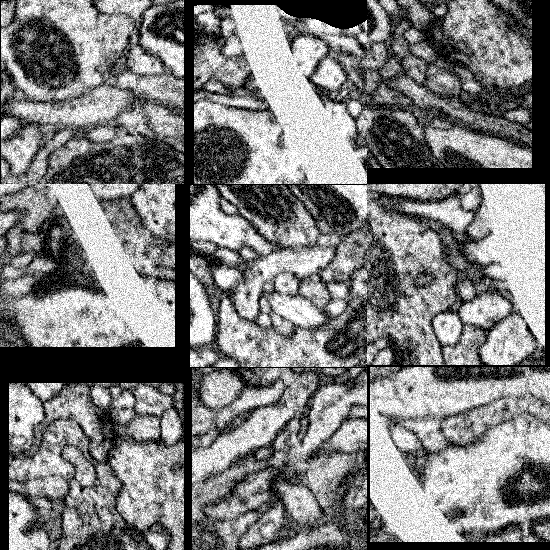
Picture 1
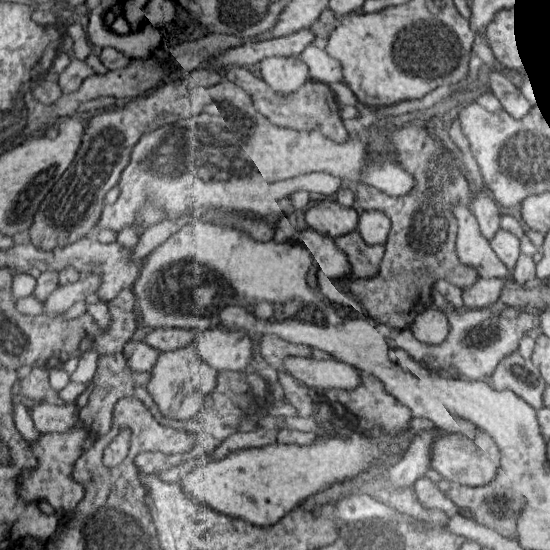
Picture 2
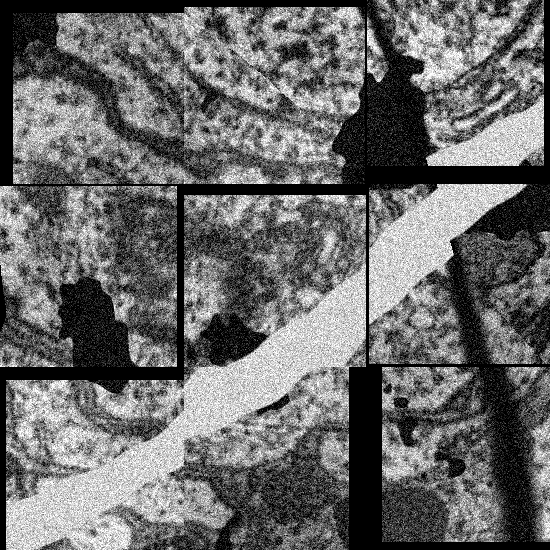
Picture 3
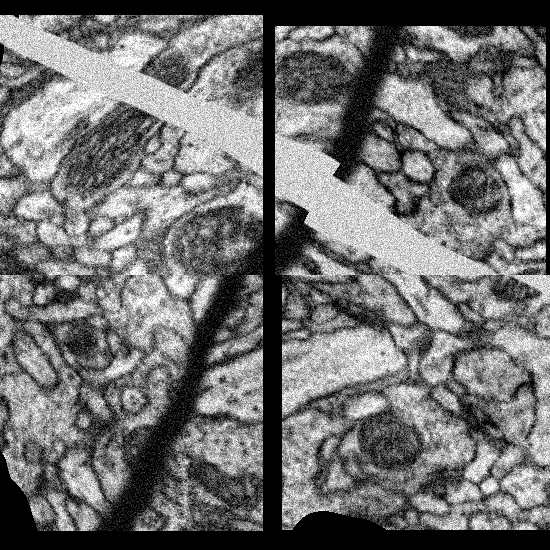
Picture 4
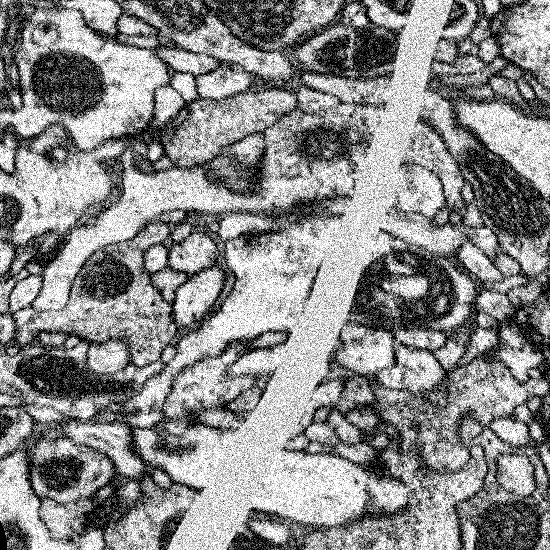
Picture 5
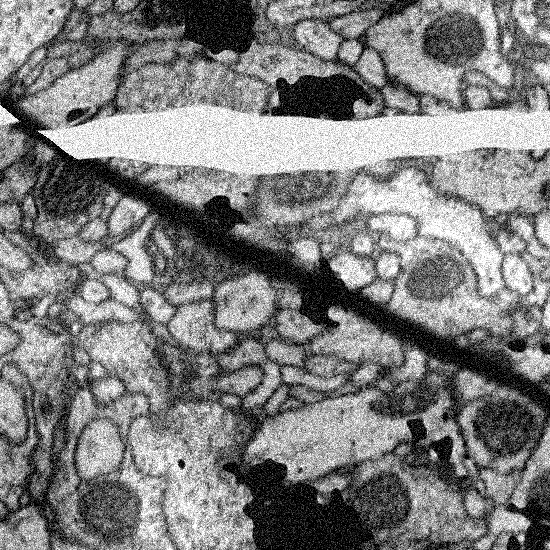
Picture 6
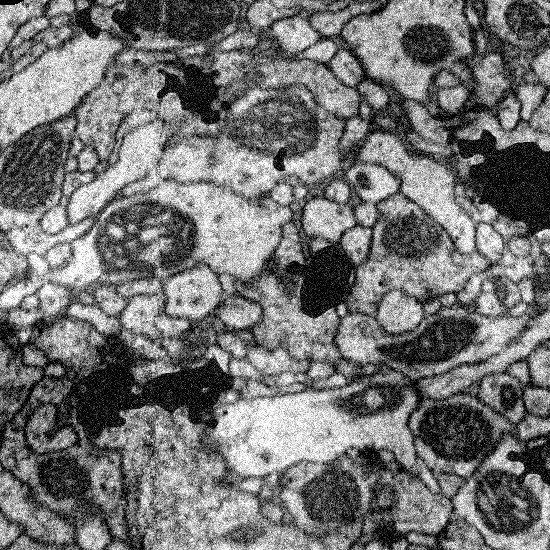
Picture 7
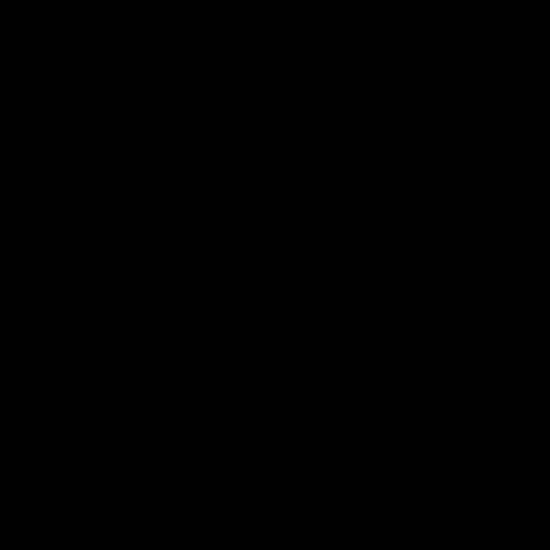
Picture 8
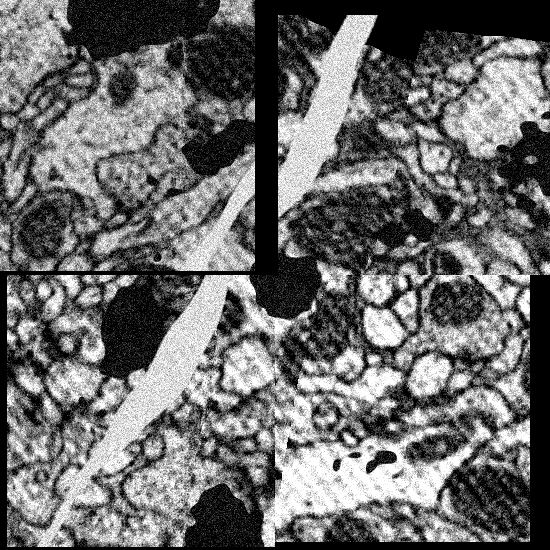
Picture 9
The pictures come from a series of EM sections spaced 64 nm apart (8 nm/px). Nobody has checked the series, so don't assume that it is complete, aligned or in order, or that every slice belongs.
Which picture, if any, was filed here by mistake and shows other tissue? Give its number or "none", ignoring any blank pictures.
3

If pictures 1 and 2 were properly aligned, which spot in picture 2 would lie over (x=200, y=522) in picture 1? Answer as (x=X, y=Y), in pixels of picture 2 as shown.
(x=492, y=481)

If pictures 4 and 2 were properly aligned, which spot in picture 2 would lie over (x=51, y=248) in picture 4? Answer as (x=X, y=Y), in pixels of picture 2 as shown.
(x=27, y=299)

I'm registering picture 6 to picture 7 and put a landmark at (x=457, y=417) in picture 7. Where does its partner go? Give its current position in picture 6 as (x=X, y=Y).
(x=510, y=408)

